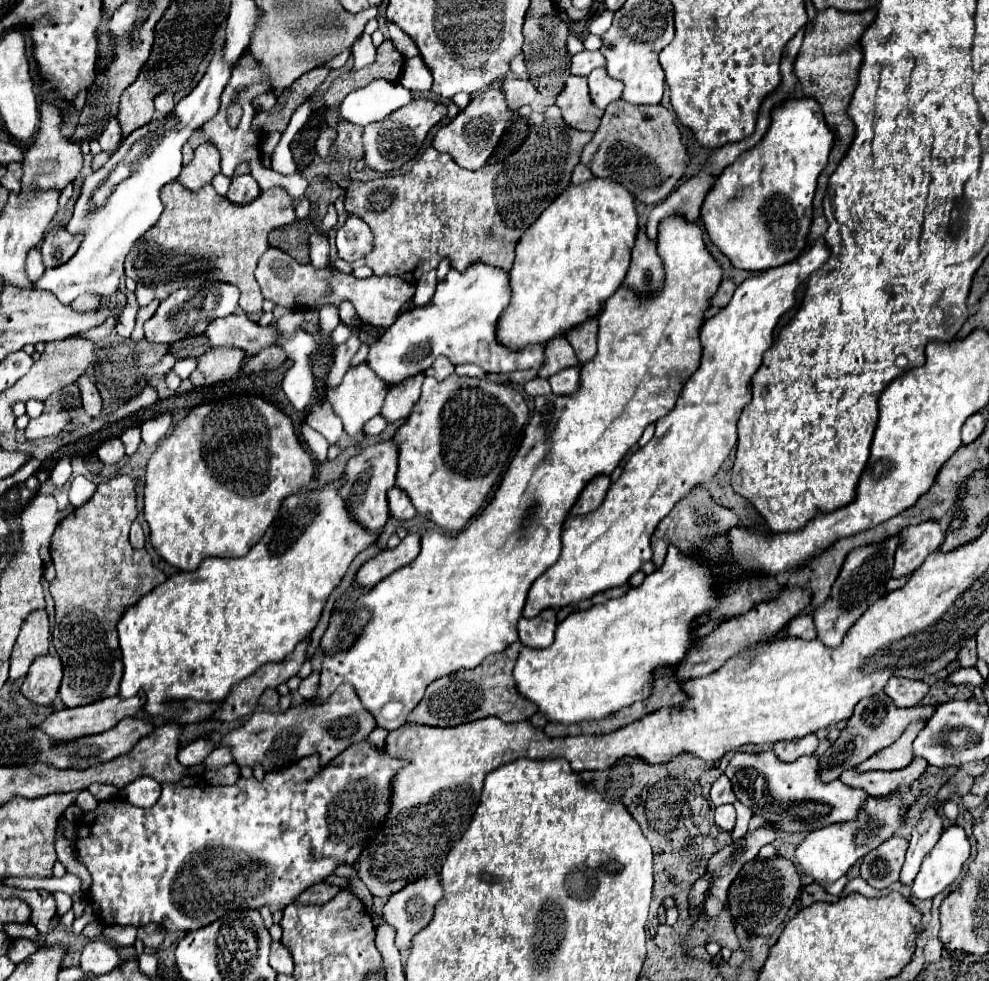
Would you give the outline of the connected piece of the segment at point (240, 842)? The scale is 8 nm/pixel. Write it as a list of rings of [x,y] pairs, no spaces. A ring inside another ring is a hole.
[[[362,741],[358,745],[348,747],[336,759],[332,759],[332,763],[328,767],[320,767],[320,761],[316,759],[316,755],[312,755],[312,759],[302,759],[300,763],[296,763],[296,767],[288,767],[276,775],[266,775],[264,781],[240,779],[240,783],[236,783],[236,785],[216,787],[216,785],[210,785],[204,777],[190,777],[188,775],[178,783],[164,783],[160,801],[156,803],[156,807],[150,807],[150,809],[136,809],[126,799],[100,801],[98,807],[90,813],[92,821],[90,823],[86,823],[86,819],[82,821],[82,825],[86,825],[90,829],[90,835],[88,837],[78,835],[78,839],[76,839],[78,861],[88,869],[88,873],[92,877],[92,885],[86,891],[86,899],[88,899],[88,903],[92,903],[98,909],[98,917],[104,925],[122,925],[122,927],[132,925],[132,927],[140,929],[148,923],[160,923],[160,925],[164,925],[166,931],[180,931],[180,929],[194,931],[194,929],[200,929],[202,925],[208,925],[208,923],[220,919],[220,915],[226,915],[228,911],[236,911],[240,907],[260,909],[262,905],[268,905],[272,911],[276,911],[280,907],[284,909],[304,889],[308,889],[310,885],[320,883],[324,877],[332,875],[336,865],[356,863],[364,841],[384,821],[384,817],[388,813],[388,795],[386,795],[388,781],[392,779],[392,775],[396,775],[396,771],[400,767],[404,767],[404,763],[400,763],[400,759],[390,759],[388,755],[382,753],[382,749],[374,749],[374,747],[370,747],[370,743]]]

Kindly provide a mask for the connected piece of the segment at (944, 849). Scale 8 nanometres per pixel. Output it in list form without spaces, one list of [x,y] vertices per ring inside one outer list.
[[[950,825],[942,831],[940,841],[924,857],[922,867],[914,879],[912,893],[918,899],[932,899],[956,881],[962,865],[970,857],[970,841],[964,827]]]

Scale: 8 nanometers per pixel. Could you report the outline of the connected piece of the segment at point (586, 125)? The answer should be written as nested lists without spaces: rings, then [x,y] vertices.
[[[570,75],[566,79],[564,89],[556,97],[556,105],[560,107],[566,125],[578,131],[596,131],[600,115],[604,113],[588,99],[586,77],[578,75]]]

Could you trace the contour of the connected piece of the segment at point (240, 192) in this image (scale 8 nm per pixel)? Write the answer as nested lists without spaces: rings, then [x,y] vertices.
[[[240,175],[240,177],[232,179],[230,191],[228,191],[226,197],[232,203],[248,203],[248,201],[256,199],[258,195],[260,195],[260,187],[254,181],[254,177],[252,175]]]

